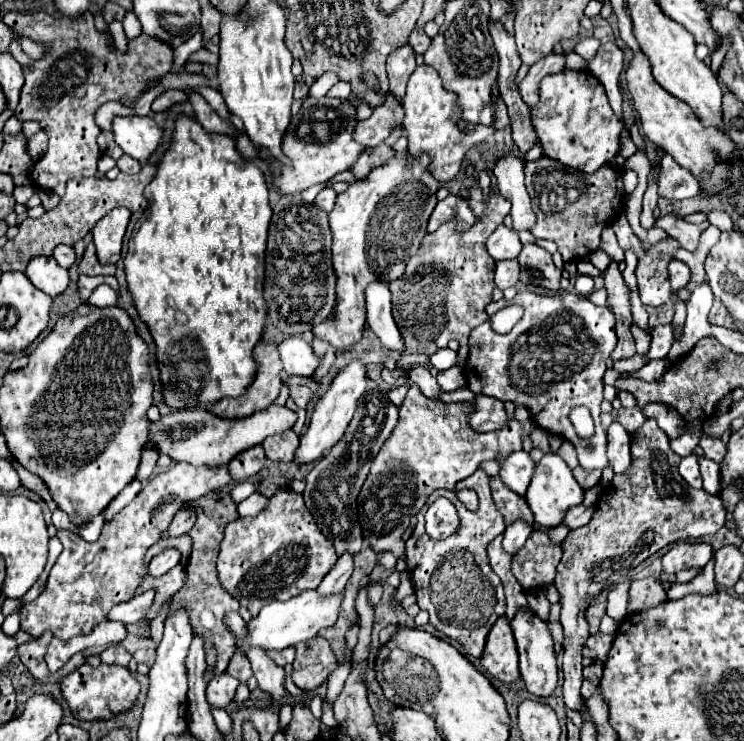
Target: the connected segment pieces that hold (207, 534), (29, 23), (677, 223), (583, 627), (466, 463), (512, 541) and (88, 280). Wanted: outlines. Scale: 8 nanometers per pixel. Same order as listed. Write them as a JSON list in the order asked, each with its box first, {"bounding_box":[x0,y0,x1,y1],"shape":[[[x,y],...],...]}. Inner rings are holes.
[{"bounding_box":[167,489,239,675],"shape":[[[219,489],[219,491],[211,491],[195,501],[187,501],[185,507],[197,509],[197,521],[193,525],[193,529],[189,531],[189,537],[193,539],[193,551],[189,557],[189,563],[185,567],[187,571],[187,583],[183,585],[183,589],[173,597],[171,607],[167,611],[169,613],[177,611],[177,609],[187,609],[189,617],[191,617],[191,627],[193,627],[193,635],[199,635],[203,641],[209,641],[215,651],[217,651],[217,663],[213,667],[213,675],[221,675],[233,653],[235,653],[235,639],[233,635],[227,631],[227,627],[223,625],[223,615],[225,611],[235,611],[239,609],[239,601],[235,601],[219,583],[217,577],[217,569],[215,569],[215,561],[219,555],[219,545],[223,541],[223,529],[227,523],[239,519],[237,513],[237,503],[231,499],[231,493],[227,489]]]},{"bounding_box":[3,11,173,193],"shape":[[[43,11],[35,13],[7,13],[3,23],[13,31],[13,43],[9,53],[21,63],[25,73],[25,85],[21,89],[21,101],[15,109],[19,121],[39,121],[47,133],[49,143],[45,155],[33,165],[31,177],[35,187],[65,193],[65,183],[73,177],[91,177],[97,173],[97,161],[101,157],[97,137],[101,133],[95,123],[95,111],[107,101],[119,101],[127,107],[135,107],[139,95],[151,89],[163,73],[169,73],[173,63],[173,49],[169,45],[153,45],[153,37],[137,37],[129,41],[129,53],[109,49],[109,35],[99,33],[93,27],[93,17],[81,19],[51,17]],[[19,37],[29,37],[37,43],[47,43],[49,51],[41,59],[31,59],[19,49]],[[95,83],[103,89],[99,101],[81,107],[87,87]],[[29,107],[35,107],[29,115]]]},{"bounding_box":[655,213,707,251],"shape":[[[673,213],[671,215],[665,215],[665,217],[659,217],[655,227],[661,227],[665,229],[673,239],[679,241],[679,245],[687,251],[695,251],[697,245],[699,245],[699,235],[705,231],[707,223],[701,223],[701,225],[691,225],[687,221],[683,221],[681,217],[675,217]]]},{"bounding_box":[555,419,725,709],"shape":[[[647,419],[631,435],[631,465],[625,473],[615,475],[611,485],[599,499],[593,519],[581,529],[573,529],[563,541],[563,557],[557,565],[555,585],[561,595],[561,625],[565,631],[563,653],[563,697],[567,709],[583,709],[581,683],[583,665],[581,649],[589,637],[589,623],[585,619],[587,605],[605,589],[619,583],[631,569],[651,557],[655,551],[685,539],[713,535],[725,523],[725,509],[721,499],[707,491],[691,489],[677,473],[681,457],[669,447],[669,437],[661,431],[655,419]]]},{"bounding_box":[359,385,535,559],"shape":[[[417,385],[407,391],[399,409],[397,427],[373,459],[371,473],[359,493],[359,523],[363,537],[375,553],[391,551],[397,559],[403,559],[405,543],[401,535],[409,527],[409,519],[421,511],[427,497],[435,489],[455,489],[455,485],[475,473],[483,461],[519,451],[523,433],[531,433],[535,427],[531,421],[511,421],[503,429],[477,433],[467,423],[471,411],[473,405],[469,401],[443,405],[427,399]]]},{"bounding_box":[503,519,533,555],"shape":[[[517,519],[515,523],[507,525],[507,529],[505,529],[505,533],[503,533],[503,549],[505,549],[509,555],[517,553],[519,547],[525,545],[527,537],[531,535],[531,531],[533,531],[533,525],[527,523],[527,521],[523,521],[523,519]]]},{"bounding_box":[78,275,119,301],"shape":[[[81,275],[78,279],[78,292],[81,295],[81,299],[83,301],[87,301],[89,299],[89,295],[93,293],[95,287],[101,284],[110,285],[119,296],[119,284],[115,276],[89,276],[89,275]]]}]

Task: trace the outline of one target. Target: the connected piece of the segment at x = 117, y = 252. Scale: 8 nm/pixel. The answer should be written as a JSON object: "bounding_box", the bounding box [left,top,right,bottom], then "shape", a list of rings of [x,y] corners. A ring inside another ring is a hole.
{"bounding_box":[93,207,131,263],"shape":[[[115,207],[105,215],[93,229],[93,241],[97,247],[99,261],[117,263],[121,257],[121,243],[127,231],[127,223],[131,219],[131,211],[127,207]]]}

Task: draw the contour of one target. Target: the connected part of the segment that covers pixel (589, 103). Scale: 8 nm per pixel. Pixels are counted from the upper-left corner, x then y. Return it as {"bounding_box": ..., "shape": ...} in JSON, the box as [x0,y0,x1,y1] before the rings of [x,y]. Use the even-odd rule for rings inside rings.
{"bounding_box":[531,69,623,173],"shape":[[[563,69],[547,75],[539,83],[539,101],[531,107],[531,115],[543,155],[565,167],[595,173],[619,153],[623,121],[613,113],[599,79],[587,71]]]}

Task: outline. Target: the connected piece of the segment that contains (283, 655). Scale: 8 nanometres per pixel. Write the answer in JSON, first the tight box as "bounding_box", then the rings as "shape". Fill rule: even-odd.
{"bounding_box":[267,647,295,667],"shape":[[[295,647],[283,649],[283,651],[267,651],[267,655],[269,655],[277,665],[285,667],[287,663],[293,663],[293,659],[295,659]]]}

